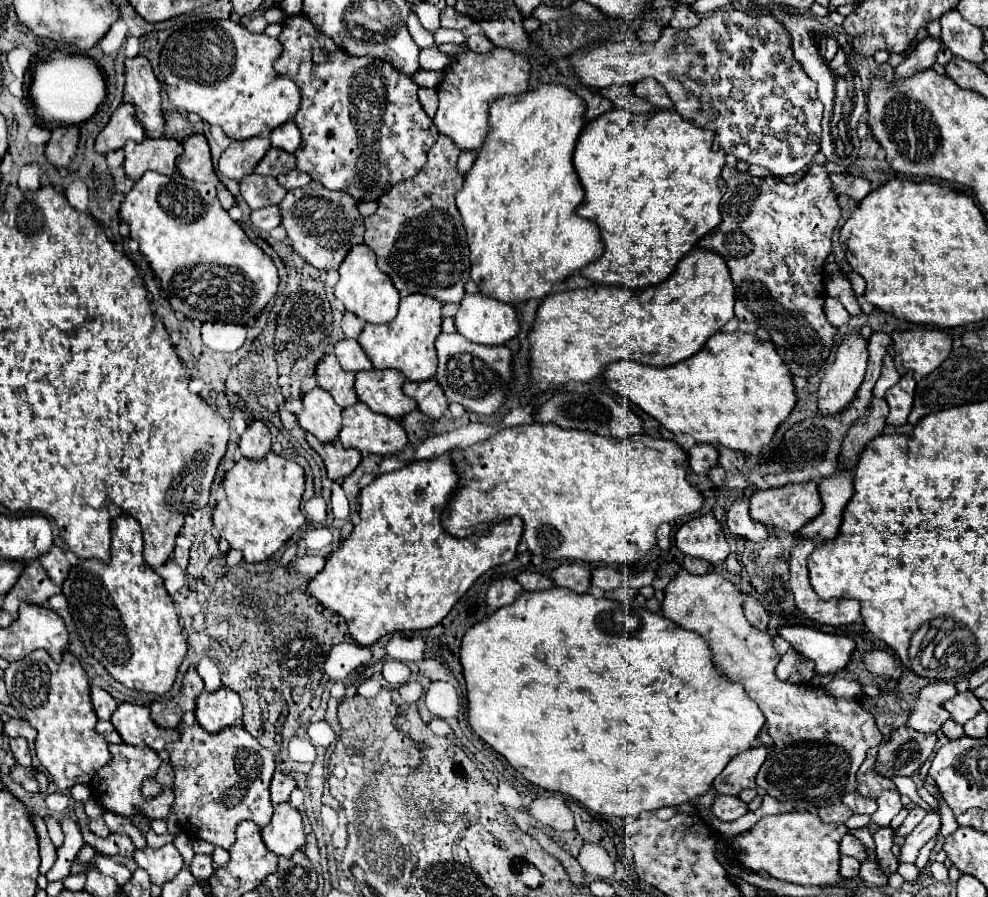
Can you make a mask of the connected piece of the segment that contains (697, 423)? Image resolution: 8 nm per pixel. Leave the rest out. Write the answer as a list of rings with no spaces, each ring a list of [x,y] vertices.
[[[717,332],[707,344],[681,364],[669,368],[643,366],[633,360],[621,360],[607,368],[605,382],[611,390],[621,397],[629,398],[649,416],[653,416],[671,434],[689,434],[697,444],[725,446],[747,456],[761,456],[763,448],[773,440],[781,422],[793,412],[797,404],[795,386],[789,368],[777,354],[771,342],[759,340],[755,334],[721,334]]]

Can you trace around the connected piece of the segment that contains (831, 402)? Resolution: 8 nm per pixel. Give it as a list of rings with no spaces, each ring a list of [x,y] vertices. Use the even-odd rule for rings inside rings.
[[[851,334],[837,348],[837,358],[819,384],[819,412],[827,416],[837,416],[845,412],[857,396],[859,386],[863,384],[865,368],[867,342],[859,334]]]

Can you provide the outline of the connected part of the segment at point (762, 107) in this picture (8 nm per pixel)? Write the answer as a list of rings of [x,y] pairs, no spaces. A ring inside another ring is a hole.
[[[717,10],[711,16],[703,16],[701,26],[697,28],[677,30],[665,26],[657,42],[611,42],[599,48],[577,50],[569,60],[579,80],[595,88],[613,84],[633,86],[643,78],[655,78],[667,90],[677,112],[685,120],[713,130],[719,148],[733,154],[737,160],[767,168],[773,176],[783,178],[803,170],[819,152],[823,104],[817,98],[817,82],[805,74],[801,64],[797,64],[793,50],[789,48],[789,34],[785,34],[785,28],[771,16],[755,18],[745,16],[741,10]]]

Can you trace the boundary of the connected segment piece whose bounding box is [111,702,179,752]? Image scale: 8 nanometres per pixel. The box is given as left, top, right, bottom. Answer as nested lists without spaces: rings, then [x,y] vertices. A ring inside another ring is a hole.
[[[123,702],[113,712],[111,722],[121,734],[125,744],[145,744],[155,752],[161,752],[167,742],[179,740],[179,730],[177,728],[167,730],[157,726],[149,716],[147,706],[135,706],[135,704]]]

